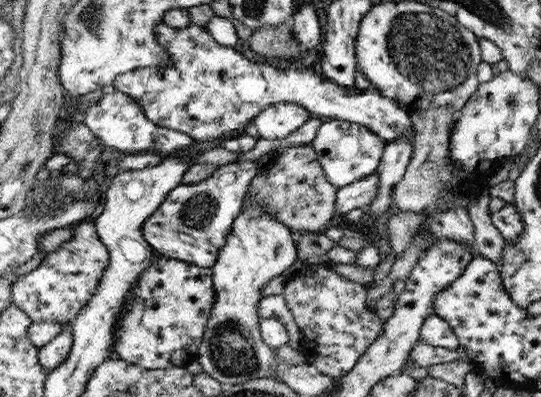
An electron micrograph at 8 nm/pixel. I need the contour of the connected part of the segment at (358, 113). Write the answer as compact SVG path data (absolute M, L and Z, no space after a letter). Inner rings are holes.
M161 22L155 26L155 37L160 46L164 47L165 53L169 54L169 64L139 68L131 74L118 77L114 85L118 91L138 98L144 114L152 122L158 123L161 127L187 134L199 145L206 145L206 140L212 140L212 138L232 136L236 130L242 130L244 126L248 126L264 109L276 102L295 102L298 106L304 107L311 116L318 116L324 120L334 119L367 126L387 143L398 137L412 141L415 127L411 122L411 115L393 99L383 96L379 92L358 93L355 88L340 86L339 83L333 83L331 79L319 76L312 70L300 71L283 68L268 61L264 63L250 62L235 47L224 46L216 42L215 37L206 27L192 23L186 28L180 28Z

